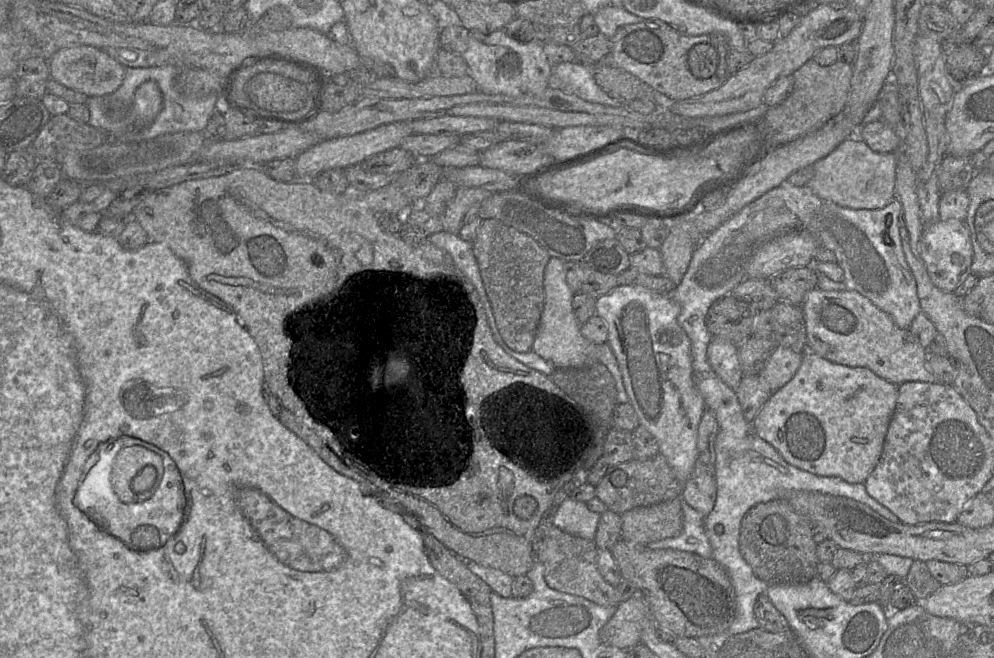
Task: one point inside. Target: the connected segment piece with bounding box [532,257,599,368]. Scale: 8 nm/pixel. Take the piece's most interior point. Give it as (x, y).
(558, 339)

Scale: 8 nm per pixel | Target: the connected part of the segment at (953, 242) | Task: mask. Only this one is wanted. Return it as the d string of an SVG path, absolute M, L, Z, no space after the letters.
M950 219L938 220L924 226L920 239L920 253L932 283L946 292L954 290L971 273L973 248L965 221Z

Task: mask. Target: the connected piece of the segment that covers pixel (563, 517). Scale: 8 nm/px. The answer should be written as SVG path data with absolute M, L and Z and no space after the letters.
M567 498L559 507L554 526L573 536L594 541L600 514L589 510L584 502Z

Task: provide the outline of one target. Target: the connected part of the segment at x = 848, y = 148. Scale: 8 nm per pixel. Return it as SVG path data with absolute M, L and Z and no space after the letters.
M859 129L827 156L813 164L814 176L806 184L822 200L850 209L878 210L894 201L897 154L878 153L861 140Z

